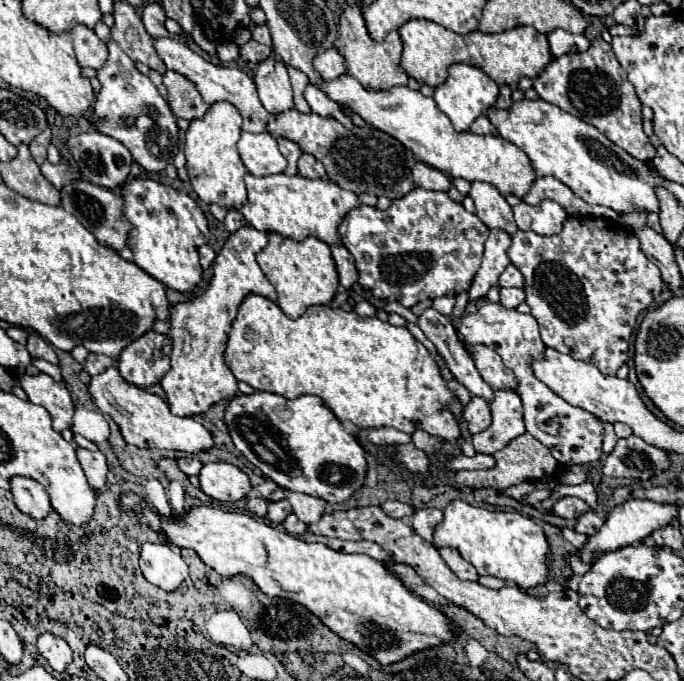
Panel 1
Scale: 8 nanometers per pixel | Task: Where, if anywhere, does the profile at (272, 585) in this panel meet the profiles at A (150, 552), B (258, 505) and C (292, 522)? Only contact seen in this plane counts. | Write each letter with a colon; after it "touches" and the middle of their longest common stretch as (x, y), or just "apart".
A: touches (172, 546)
B: touches (252, 514)
C: touches (291, 533)

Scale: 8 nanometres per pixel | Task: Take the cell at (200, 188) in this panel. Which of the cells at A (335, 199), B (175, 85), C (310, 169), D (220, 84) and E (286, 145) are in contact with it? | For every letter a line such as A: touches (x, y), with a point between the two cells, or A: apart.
A: touches (246, 192)
B: touches (203, 117)
C: apart
D: touches (234, 107)
E: apart

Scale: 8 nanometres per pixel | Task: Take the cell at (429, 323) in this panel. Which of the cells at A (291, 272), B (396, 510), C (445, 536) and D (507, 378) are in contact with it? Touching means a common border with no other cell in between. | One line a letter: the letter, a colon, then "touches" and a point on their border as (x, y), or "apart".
A: apart
B: apart
C: apart
D: touches (477, 369)

